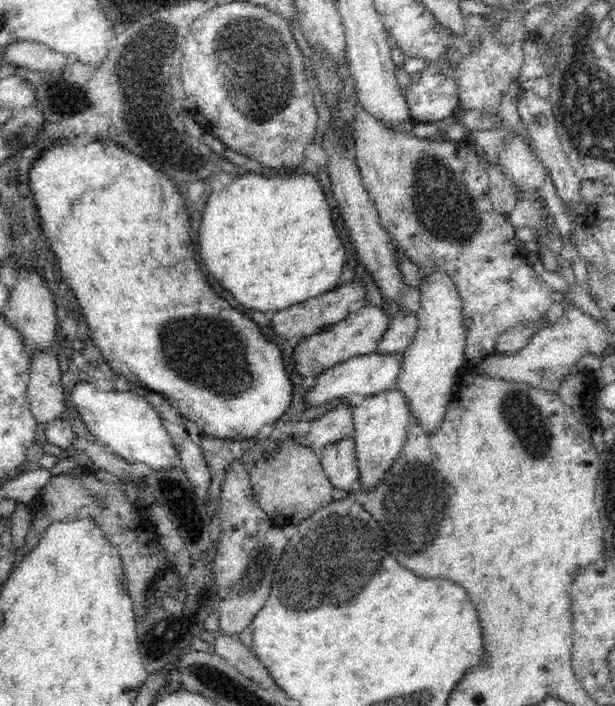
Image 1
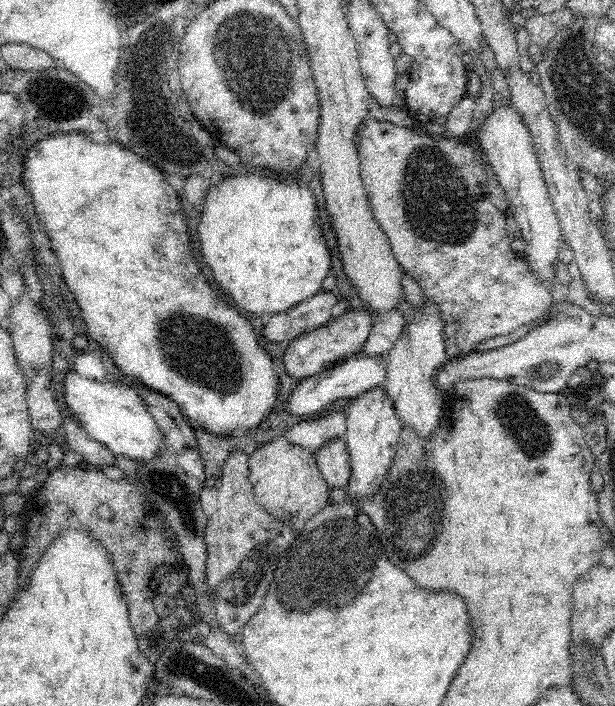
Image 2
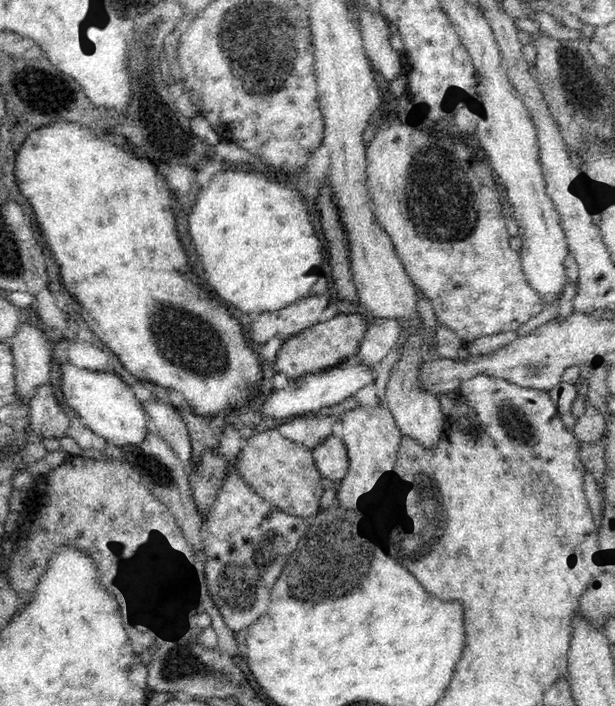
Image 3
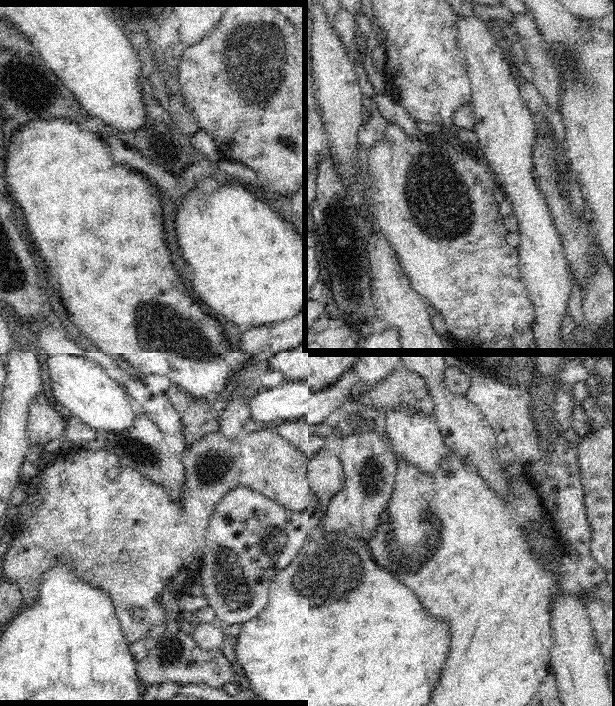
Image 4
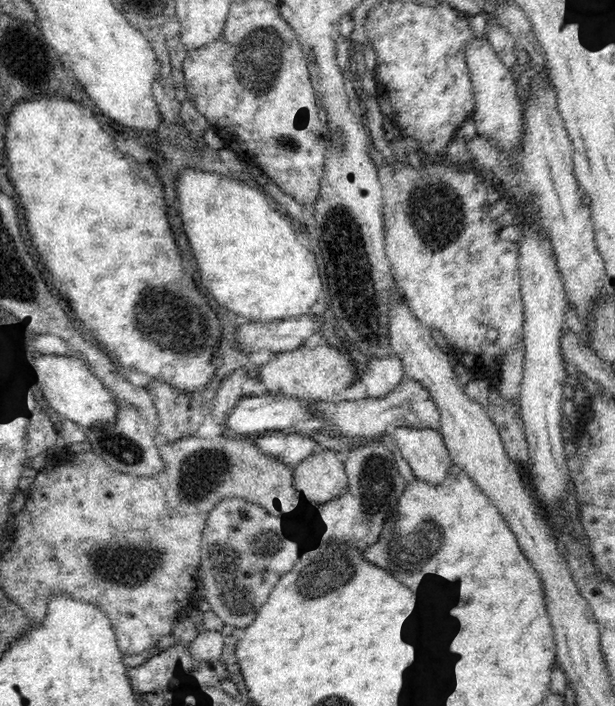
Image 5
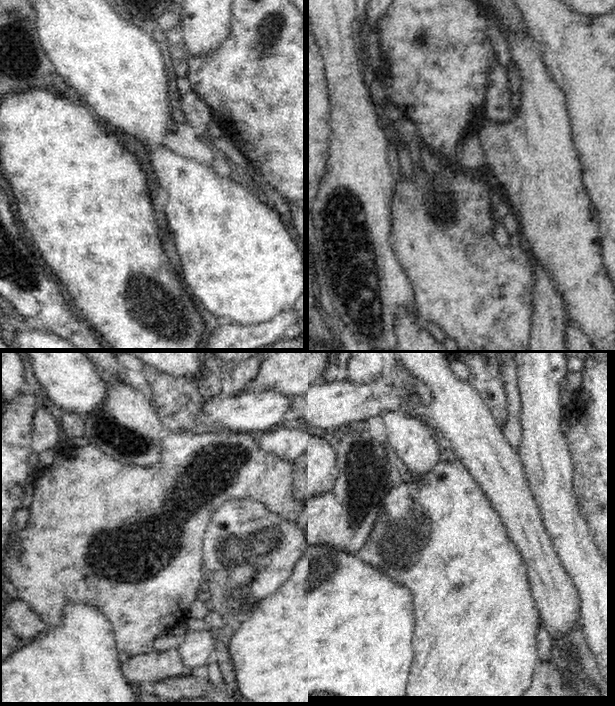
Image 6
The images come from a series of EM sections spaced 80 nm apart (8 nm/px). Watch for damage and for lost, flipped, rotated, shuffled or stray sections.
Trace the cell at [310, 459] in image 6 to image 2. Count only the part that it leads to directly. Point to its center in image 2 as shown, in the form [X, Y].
[333, 458]

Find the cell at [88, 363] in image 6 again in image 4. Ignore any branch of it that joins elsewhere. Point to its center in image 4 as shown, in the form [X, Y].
[83, 388]

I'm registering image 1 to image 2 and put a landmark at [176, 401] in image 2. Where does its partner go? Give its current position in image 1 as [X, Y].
[173, 397]

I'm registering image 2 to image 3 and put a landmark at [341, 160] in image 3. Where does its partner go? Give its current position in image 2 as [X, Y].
[338, 166]

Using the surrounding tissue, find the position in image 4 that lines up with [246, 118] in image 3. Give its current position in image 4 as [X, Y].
[242, 137]

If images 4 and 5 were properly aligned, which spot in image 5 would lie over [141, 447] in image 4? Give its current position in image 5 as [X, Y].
[133, 453]

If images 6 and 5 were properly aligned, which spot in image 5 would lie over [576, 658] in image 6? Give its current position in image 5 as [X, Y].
[589, 677]

